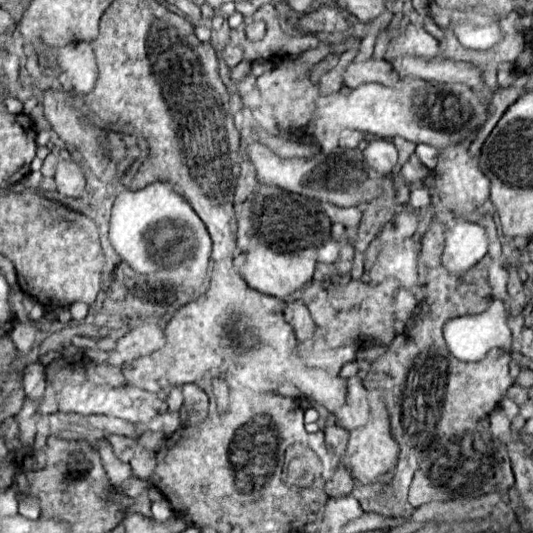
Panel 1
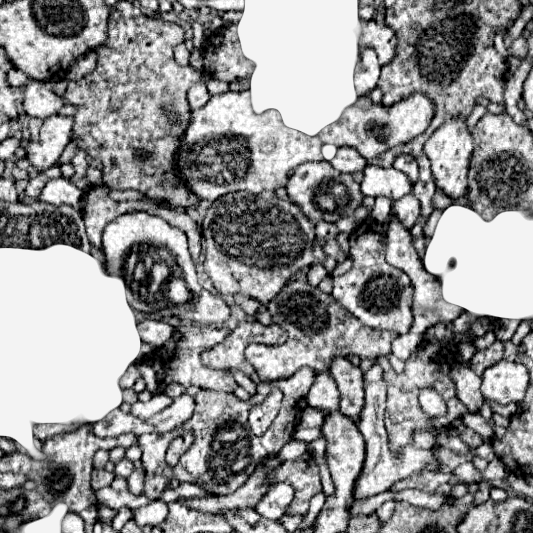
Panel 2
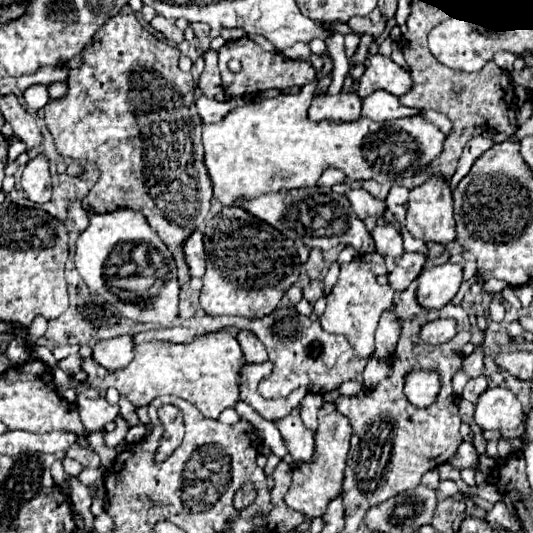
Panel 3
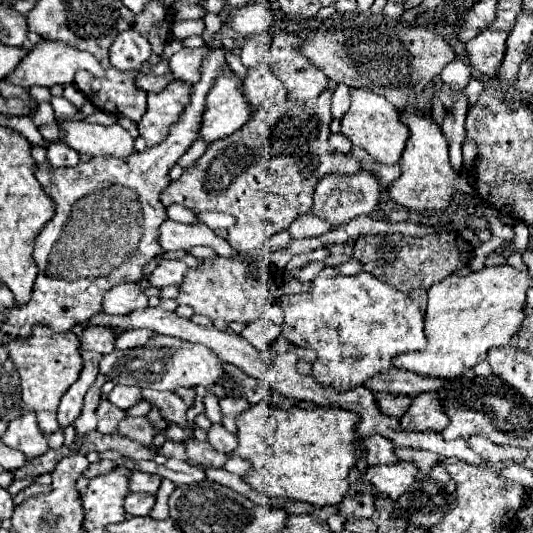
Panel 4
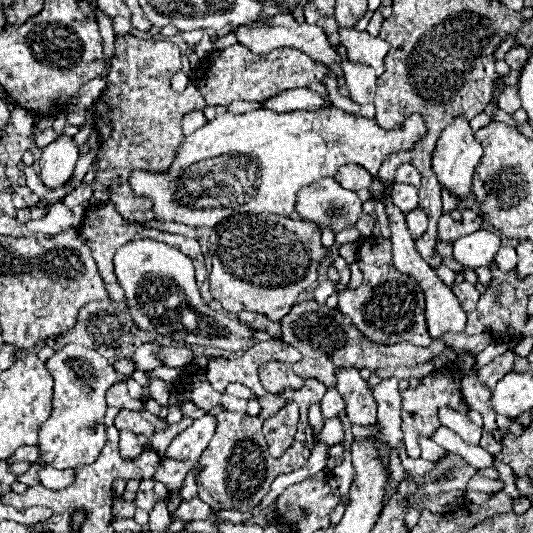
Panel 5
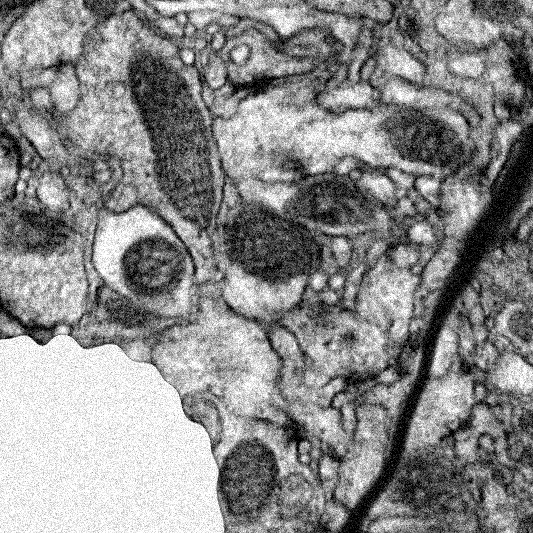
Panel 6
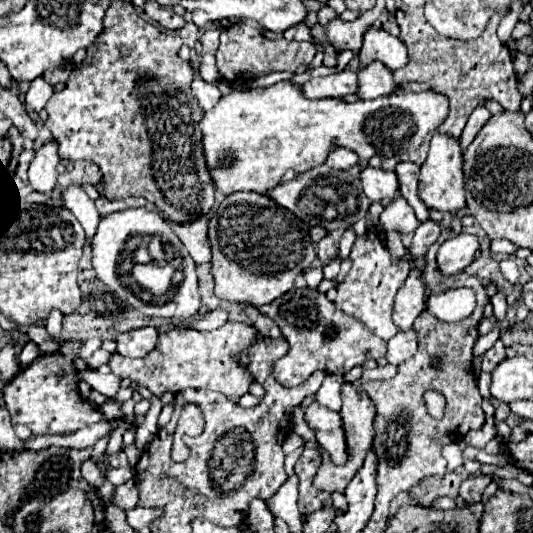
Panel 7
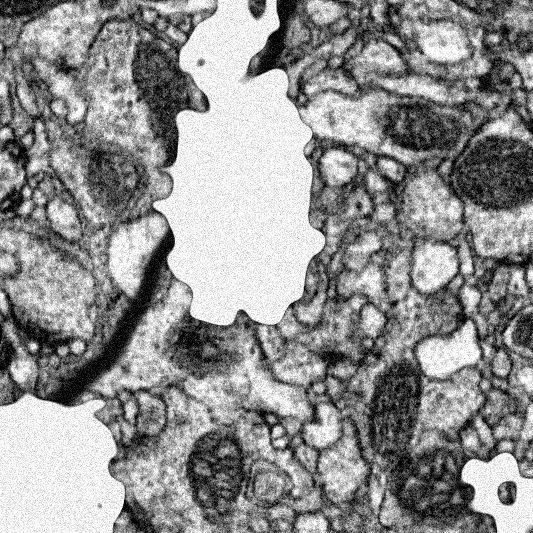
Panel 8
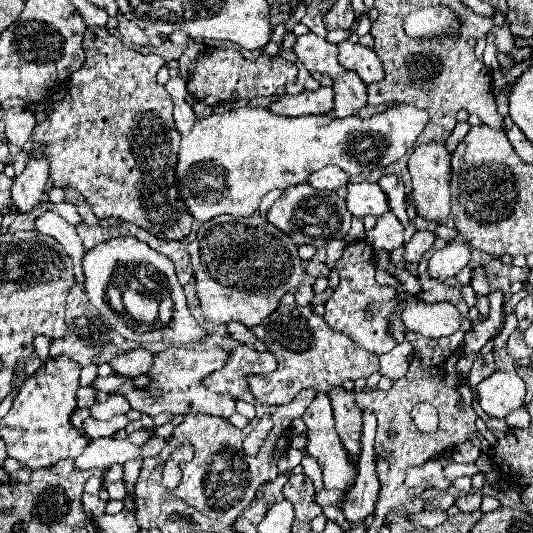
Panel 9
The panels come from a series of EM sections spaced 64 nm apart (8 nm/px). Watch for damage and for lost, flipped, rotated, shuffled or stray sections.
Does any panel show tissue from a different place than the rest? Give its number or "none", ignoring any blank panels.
4

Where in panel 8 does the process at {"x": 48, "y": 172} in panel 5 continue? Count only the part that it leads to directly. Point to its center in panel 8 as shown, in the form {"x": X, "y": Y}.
{"x": 66, "y": 222}

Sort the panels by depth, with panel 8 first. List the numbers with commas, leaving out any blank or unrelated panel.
8, 1, 6, 3, 7, 9, 2, 5

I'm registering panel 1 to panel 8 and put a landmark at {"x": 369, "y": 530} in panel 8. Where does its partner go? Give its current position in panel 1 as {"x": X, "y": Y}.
{"x": 398, "y": 511}

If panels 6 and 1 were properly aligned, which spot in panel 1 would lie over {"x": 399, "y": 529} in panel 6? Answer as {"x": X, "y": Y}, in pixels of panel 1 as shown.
{"x": 438, "y": 514}

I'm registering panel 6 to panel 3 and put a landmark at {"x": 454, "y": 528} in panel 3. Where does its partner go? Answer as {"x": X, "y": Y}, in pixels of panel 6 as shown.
{"x": 475, "y": 496}

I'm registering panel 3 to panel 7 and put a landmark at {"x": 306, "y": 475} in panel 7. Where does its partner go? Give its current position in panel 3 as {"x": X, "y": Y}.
{"x": 279, "y": 491}

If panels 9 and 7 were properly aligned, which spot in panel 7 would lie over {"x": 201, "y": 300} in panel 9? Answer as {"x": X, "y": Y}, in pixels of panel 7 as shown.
{"x": 213, "y": 276}

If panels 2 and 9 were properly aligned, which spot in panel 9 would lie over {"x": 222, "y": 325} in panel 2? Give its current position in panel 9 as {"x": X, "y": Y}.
{"x": 212, "y": 349}

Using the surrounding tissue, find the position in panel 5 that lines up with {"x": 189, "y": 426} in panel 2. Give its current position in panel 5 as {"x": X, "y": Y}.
{"x": 206, "y": 450}

